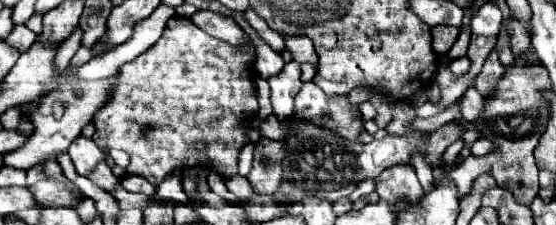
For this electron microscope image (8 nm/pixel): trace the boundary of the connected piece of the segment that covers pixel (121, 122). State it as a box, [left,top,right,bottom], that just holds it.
[94,17,258,185]

